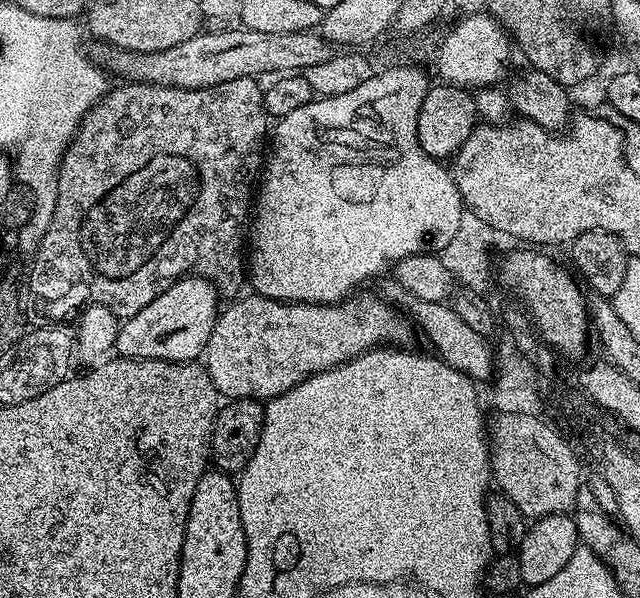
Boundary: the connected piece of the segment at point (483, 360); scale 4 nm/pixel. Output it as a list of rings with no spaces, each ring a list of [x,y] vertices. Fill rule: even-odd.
[[[387,277],[382,280],[380,294],[390,304],[401,308],[410,320],[429,337],[438,356],[446,365],[455,367],[460,373],[467,374],[474,381],[482,383],[490,380],[492,373],[492,353],[490,346],[478,337],[475,325],[467,323],[457,312],[456,308],[449,308],[448,304],[441,302],[430,303],[425,299],[419,299],[411,291],[407,291],[397,280]],[[384,282],[384,283],[383,283]],[[457,311],[457,312],[456,312]]]

